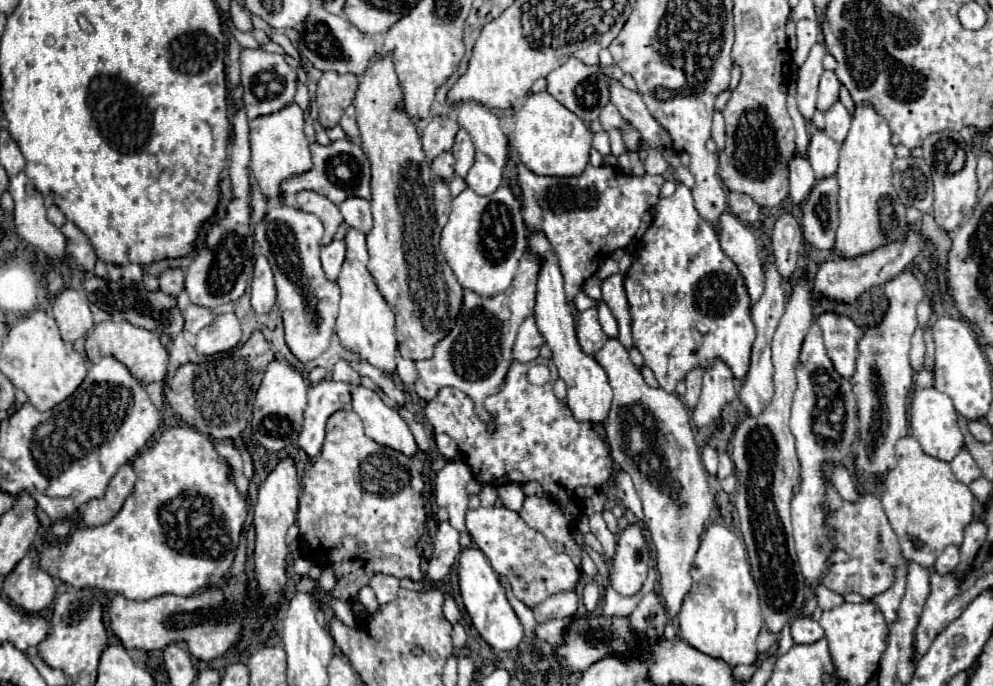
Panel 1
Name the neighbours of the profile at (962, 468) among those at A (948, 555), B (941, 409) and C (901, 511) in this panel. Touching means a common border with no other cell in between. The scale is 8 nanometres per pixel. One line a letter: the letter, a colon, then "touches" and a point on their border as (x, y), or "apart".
A: apart
B: touches (956, 453)
C: touches (956, 476)

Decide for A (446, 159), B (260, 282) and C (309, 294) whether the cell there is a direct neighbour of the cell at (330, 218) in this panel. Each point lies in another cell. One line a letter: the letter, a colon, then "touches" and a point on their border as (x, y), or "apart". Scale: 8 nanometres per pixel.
A: apart
B: apart
C: touches (316, 216)

